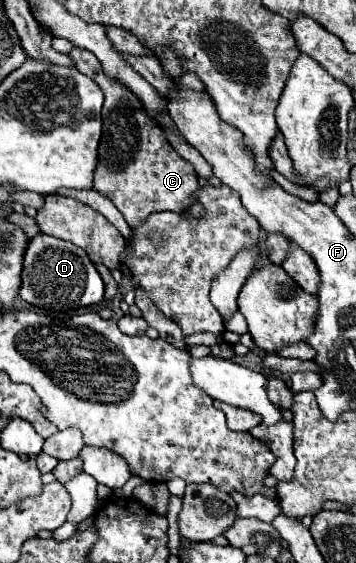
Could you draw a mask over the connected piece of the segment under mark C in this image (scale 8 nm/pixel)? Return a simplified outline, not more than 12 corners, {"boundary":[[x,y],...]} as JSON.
{"boundary":[[73,48],[105,94],[93,190],[131,228],[201,188],[139,98]]}

